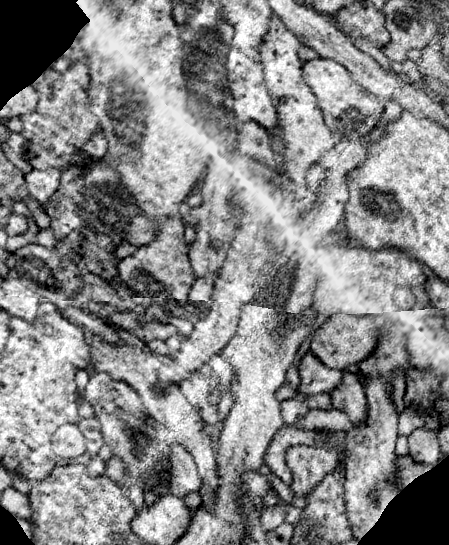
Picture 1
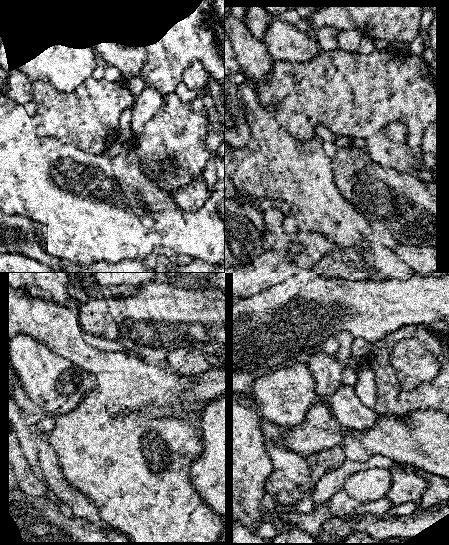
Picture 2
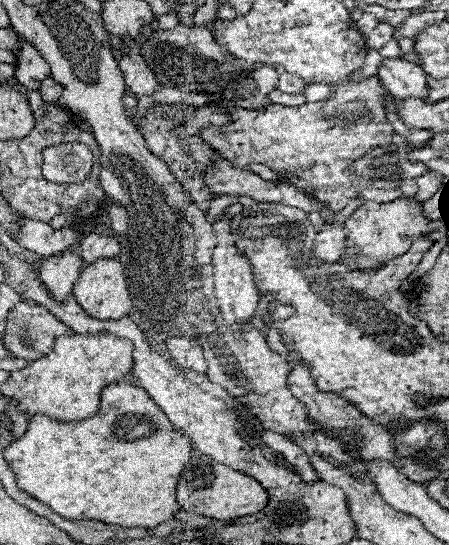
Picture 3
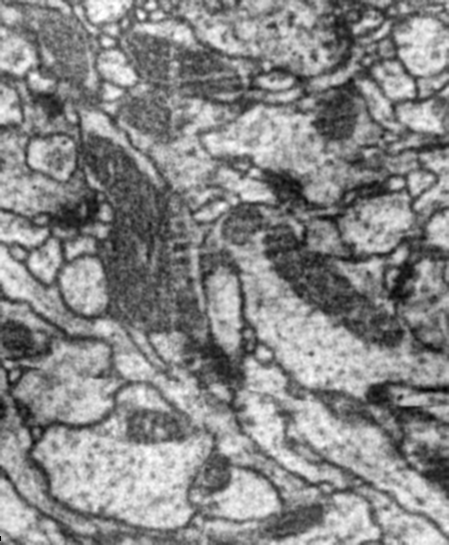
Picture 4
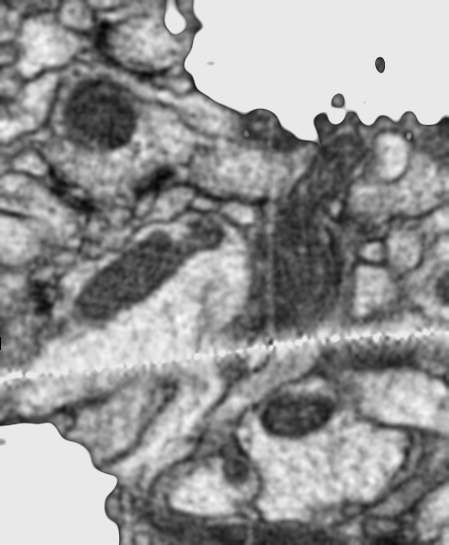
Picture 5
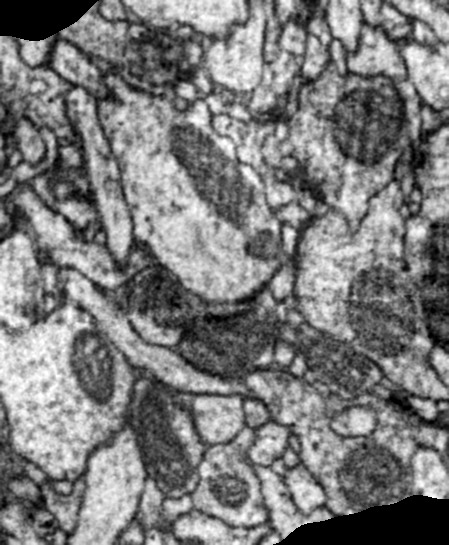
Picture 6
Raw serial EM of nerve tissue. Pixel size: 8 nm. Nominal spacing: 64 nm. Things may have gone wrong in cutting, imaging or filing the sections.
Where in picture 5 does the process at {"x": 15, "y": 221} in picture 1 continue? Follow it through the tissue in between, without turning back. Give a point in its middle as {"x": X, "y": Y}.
{"x": 14, "y": 184}

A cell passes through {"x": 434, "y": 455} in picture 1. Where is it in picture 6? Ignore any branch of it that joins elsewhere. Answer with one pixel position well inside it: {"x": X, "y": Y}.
{"x": 227, "y": 489}

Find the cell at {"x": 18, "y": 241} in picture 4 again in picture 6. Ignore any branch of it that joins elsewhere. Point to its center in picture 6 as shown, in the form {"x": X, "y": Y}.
{"x": 302, "y": 487}

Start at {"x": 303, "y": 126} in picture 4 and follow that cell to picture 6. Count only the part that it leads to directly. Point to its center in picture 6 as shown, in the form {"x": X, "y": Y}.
{"x": 346, "y": 134}

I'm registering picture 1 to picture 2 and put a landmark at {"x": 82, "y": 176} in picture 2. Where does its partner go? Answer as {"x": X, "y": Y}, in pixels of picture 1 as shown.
{"x": 122, "y": 122}

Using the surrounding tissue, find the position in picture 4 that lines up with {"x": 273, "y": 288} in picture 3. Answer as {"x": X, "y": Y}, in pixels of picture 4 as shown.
{"x": 258, "y": 285}

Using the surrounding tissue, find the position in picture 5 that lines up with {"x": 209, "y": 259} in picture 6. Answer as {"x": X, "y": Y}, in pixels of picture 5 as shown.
{"x": 219, "y": 285}

